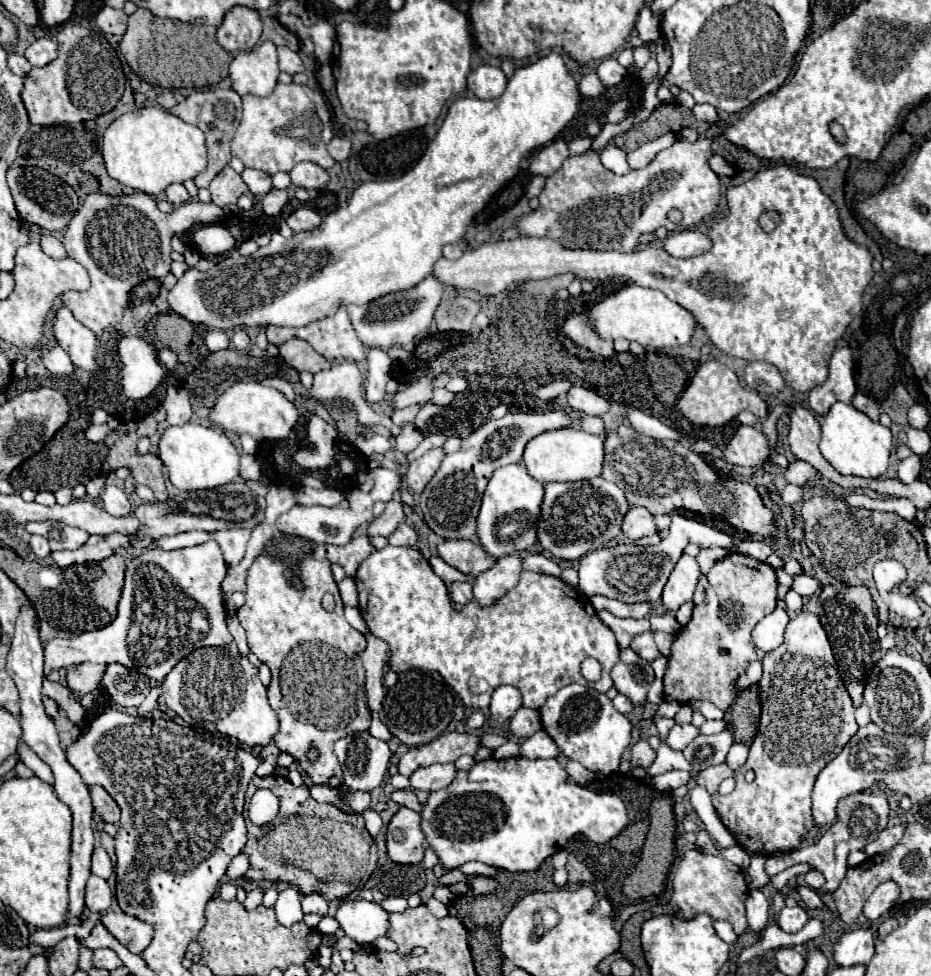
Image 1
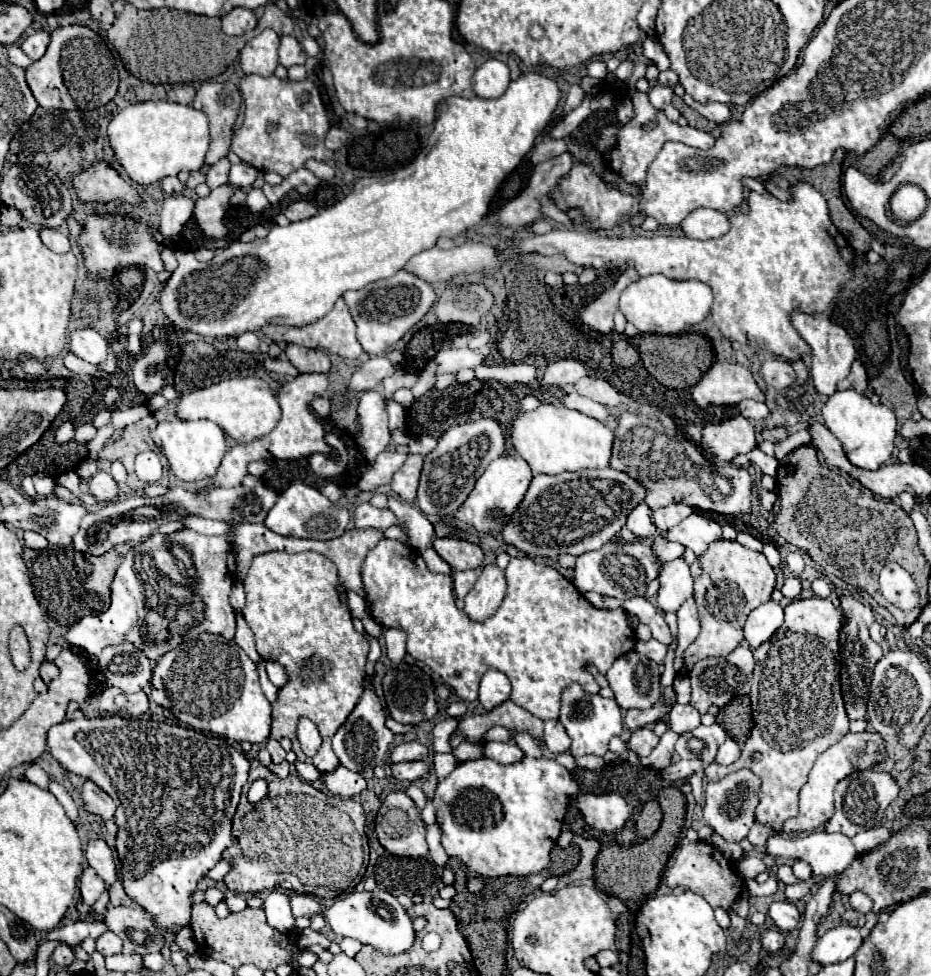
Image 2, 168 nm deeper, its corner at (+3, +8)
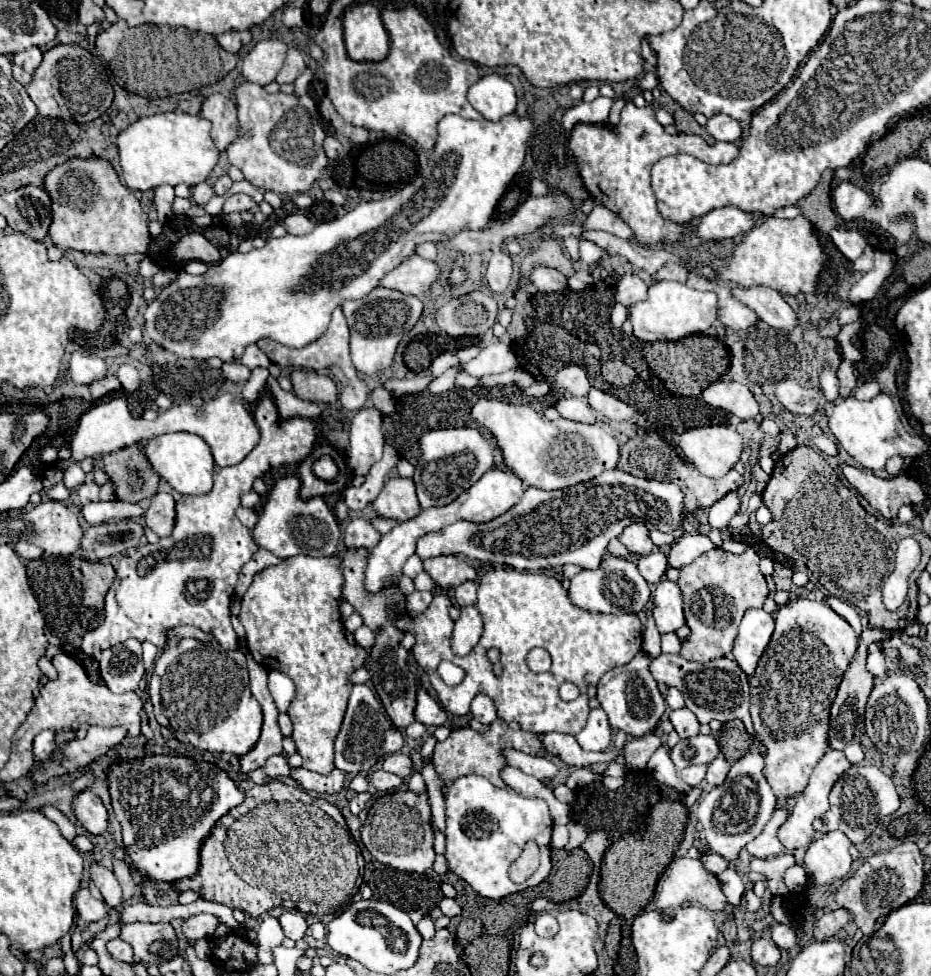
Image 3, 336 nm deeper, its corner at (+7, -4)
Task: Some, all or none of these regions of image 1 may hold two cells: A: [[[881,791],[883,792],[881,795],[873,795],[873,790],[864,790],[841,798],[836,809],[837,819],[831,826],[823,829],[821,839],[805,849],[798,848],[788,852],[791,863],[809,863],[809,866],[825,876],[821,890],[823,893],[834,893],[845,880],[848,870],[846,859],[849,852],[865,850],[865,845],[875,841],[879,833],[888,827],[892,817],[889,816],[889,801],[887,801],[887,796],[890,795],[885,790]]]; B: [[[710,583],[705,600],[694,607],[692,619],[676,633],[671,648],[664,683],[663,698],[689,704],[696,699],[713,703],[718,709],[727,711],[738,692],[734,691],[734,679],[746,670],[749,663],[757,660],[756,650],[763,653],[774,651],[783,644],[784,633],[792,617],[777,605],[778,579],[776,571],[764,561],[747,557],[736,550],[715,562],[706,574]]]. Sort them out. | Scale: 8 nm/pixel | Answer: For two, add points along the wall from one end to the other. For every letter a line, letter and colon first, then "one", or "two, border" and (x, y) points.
A: one
B: two, border (776, 607), (752, 629), (751, 640), (756, 649)

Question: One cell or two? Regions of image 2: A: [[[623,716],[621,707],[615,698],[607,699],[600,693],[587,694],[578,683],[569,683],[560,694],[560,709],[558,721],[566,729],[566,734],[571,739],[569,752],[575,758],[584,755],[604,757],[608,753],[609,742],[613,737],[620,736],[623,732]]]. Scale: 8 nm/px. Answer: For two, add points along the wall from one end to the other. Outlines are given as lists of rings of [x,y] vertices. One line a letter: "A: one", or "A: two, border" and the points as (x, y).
A: one

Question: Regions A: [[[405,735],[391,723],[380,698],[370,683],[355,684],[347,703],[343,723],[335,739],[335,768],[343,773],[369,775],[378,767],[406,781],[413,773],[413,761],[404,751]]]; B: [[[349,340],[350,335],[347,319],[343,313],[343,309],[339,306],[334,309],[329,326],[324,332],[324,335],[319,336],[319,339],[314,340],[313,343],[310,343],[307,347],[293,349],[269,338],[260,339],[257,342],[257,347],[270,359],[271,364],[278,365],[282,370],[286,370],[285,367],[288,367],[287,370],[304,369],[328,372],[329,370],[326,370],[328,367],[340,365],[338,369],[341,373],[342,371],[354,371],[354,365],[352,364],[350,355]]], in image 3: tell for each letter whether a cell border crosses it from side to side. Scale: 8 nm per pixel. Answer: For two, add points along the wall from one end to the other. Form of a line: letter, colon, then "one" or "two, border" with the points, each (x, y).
A: two, border (403, 751), (397, 750), (389, 753), (379, 764), (380, 766)
B: one

